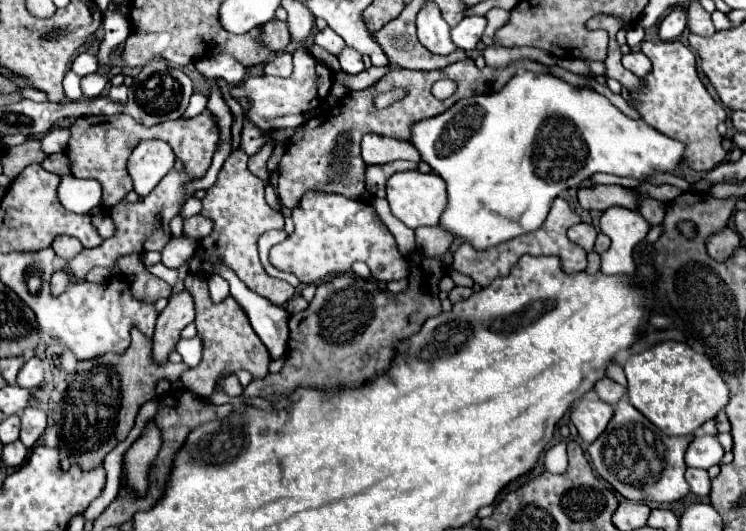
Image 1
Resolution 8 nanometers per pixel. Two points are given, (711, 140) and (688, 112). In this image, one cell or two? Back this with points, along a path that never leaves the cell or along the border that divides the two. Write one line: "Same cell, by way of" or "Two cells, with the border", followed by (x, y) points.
Same cell, by way of (690, 117)

